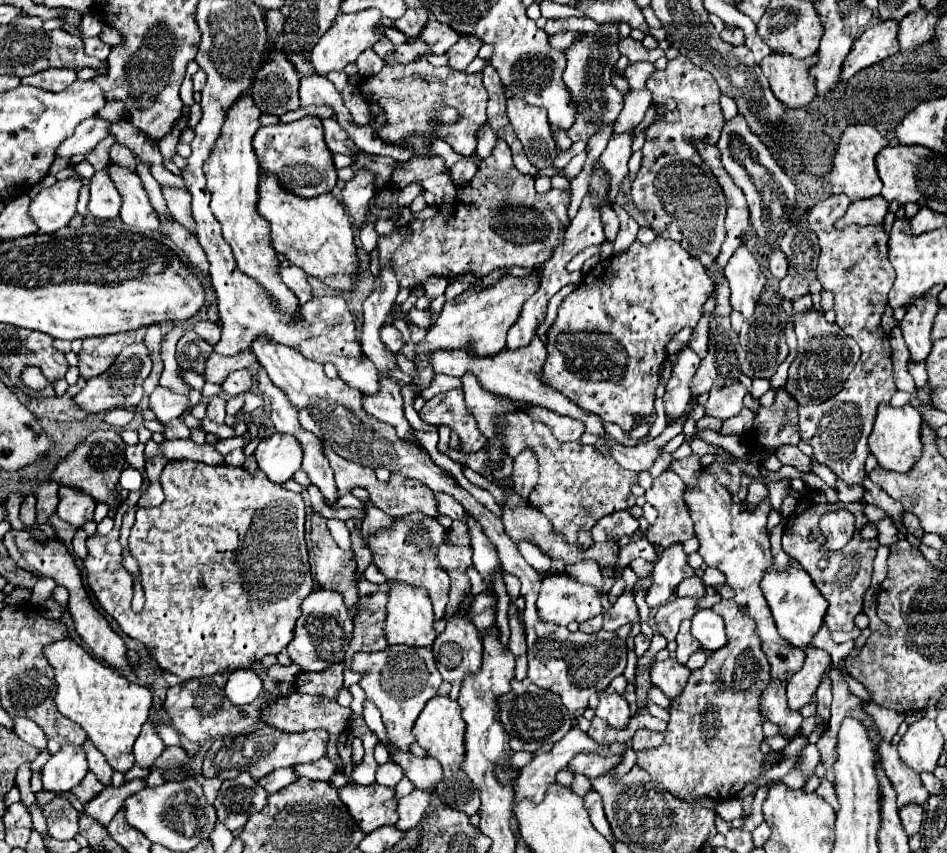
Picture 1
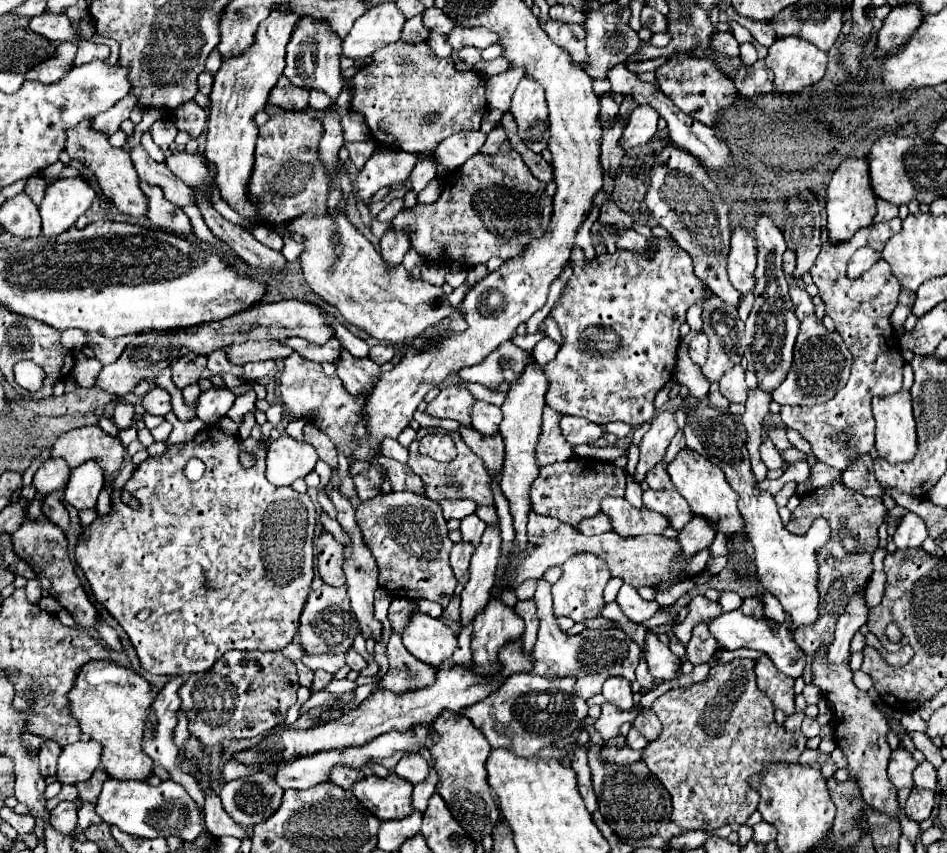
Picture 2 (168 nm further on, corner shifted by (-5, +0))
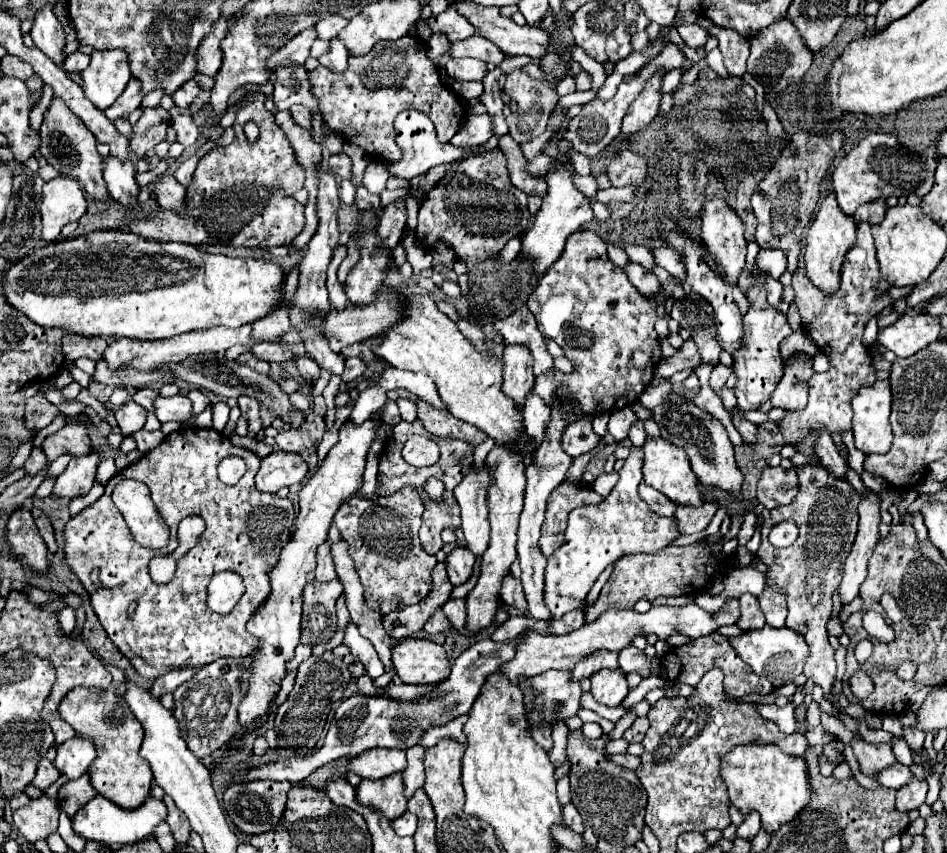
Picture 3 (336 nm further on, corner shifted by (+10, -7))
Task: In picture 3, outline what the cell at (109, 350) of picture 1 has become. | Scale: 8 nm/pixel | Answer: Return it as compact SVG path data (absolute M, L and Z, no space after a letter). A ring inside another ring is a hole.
M65 334L63 354L67 360L77 360L79 356L87 356L91 360L101 360L107 348L107 340L103 336L77 336Z

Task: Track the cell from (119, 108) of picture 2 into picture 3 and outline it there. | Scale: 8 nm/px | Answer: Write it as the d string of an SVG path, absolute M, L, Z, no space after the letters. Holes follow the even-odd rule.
M131 78L127 88L125 88L125 92L117 98L117 102L105 110L105 116L109 120L115 120L119 116L129 116L135 108L141 106L141 100L143 100L141 82L137 78Z

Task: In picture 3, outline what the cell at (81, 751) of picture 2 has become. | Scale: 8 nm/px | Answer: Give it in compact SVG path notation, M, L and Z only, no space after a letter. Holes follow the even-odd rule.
M75 736L73 740L67 740L65 744L57 746L55 766L69 780L75 780L83 772L87 772L87 768L93 764L95 756L97 756L95 744L91 740L87 740L85 736Z

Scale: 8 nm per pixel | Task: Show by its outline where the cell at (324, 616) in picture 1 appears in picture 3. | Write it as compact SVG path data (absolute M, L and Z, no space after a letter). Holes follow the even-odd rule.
M335 578L331 582L309 582L303 590L303 622L301 642L315 646L327 642L337 630L335 602L341 596L343 586Z

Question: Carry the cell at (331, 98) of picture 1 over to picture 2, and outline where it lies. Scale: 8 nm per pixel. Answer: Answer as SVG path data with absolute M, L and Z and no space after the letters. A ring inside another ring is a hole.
M316 89L310 91L310 105L312 105L314 109L326 109L330 103L332 103L332 101L328 101L328 95L324 95L324 93L316 91Z

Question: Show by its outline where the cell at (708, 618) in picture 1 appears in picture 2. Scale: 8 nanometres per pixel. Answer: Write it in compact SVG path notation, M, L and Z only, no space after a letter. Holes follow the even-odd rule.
M736 609L736 611L722 613L720 617L710 619L708 627L710 627L712 637L720 643L722 649L736 651L736 649L740 649L740 647L746 647L746 649L758 649L758 651L764 651L764 653L772 659L772 663L776 665L778 671L782 671L782 673L786 673L788 677L794 677L794 679L800 677L802 671L804 671L804 665L806 665L806 661L804 661L804 651L794 643L794 639L792 639L792 635L788 633L786 625L780 625L778 631L772 633L766 619L746 617L740 609Z

